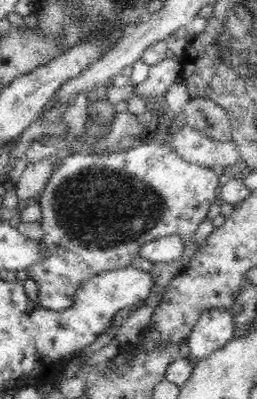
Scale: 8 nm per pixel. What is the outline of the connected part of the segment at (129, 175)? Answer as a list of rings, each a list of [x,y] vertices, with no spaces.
[[[147,140],[144,144],[137,146],[133,149],[115,149],[111,154],[98,155],[98,152],[91,151],[90,149],[81,149],[62,155],[61,162],[57,166],[57,170],[51,174],[47,186],[41,194],[38,195],[38,202],[42,207],[42,218],[39,220],[41,227],[44,230],[44,235],[41,238],[41,247],[43,247],[43,260],[39,260],[37,264],[25,268],[28,278],[34,280],[38,286],[38,300],[39,305],[43,308],[47,308],[52,311],[62,311],[66,308],[71,308],[74,303],[75,293],[83,281],[89,280],[91,277],[100,275],[101,273],[115,270],[118,268],[125,268],[129,266],[139,256],[139,251],[142,244],[151,242],[161,236],[171,236],[171,234],[177,234],[184,242],[184,246],[187,246],[189,242],[193,242],[196,236],[199,224],[206,220],[207,214],[215,204],[215,200],[219,197],[218,189],[221,184],[221,175],[218,169],[203,167],[203,165],[191,163],[191,161],[185,161],[171,145],[165,145],[165,143],[159,143],[157,141]]]

